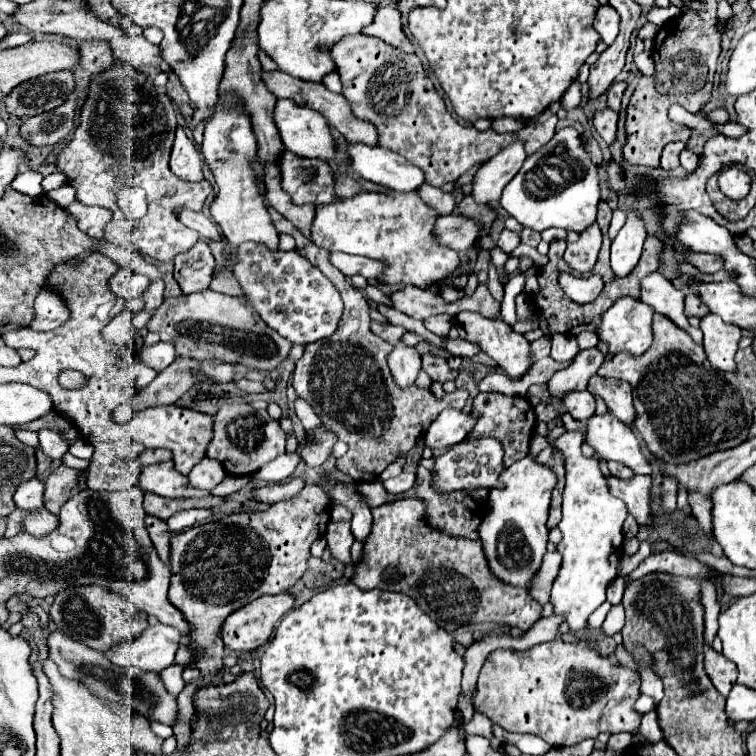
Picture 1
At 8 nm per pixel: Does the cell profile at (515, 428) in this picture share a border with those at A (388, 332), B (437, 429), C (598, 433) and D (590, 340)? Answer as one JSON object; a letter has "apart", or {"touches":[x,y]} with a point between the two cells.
{"A":"apart","B":{"touches":[472,428]},"C":"apart","D":"apart"}

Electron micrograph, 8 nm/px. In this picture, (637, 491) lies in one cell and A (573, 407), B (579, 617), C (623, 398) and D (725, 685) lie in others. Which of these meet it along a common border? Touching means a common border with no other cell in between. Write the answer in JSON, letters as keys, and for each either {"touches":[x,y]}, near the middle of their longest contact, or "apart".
{"A":"apart","B":{"touches":[616,497]},"C":"apart","D":"apart"}

